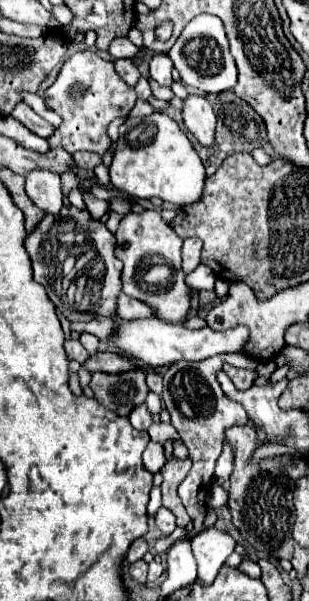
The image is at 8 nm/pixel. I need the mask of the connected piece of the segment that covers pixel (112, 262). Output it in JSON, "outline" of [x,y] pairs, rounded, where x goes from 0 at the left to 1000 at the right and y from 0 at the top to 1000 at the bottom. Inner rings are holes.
{"outline":[[[236,341],[204,344],[197,361],[191,358],[146,358],[126,378],[113,384],[94,384],[81,394],[81,414],[100,428],[107,438],[107,461],[120,471],[133,471],[172,501],[172,507],[223,531],[223,534],[288,534],[314,524],[346,524],[372,527],[372,501],[379,491],[392,488],[392,444],[398,438],[372,428],[372,391],[314,364],[288,358],[282,348],[249,348]],[[217,391],[256,391],[282,401],[262,401],[256,411],[269,411],[269,428],[275,428],[275,448],[262,451],[256,461],[243,461],[223,474],[223,484],[204,478],[204,438],[210,428],[223,424],[223,408],[243,408],[249,401],[236,398],[230,404],[210,404],[204,394]]]}

